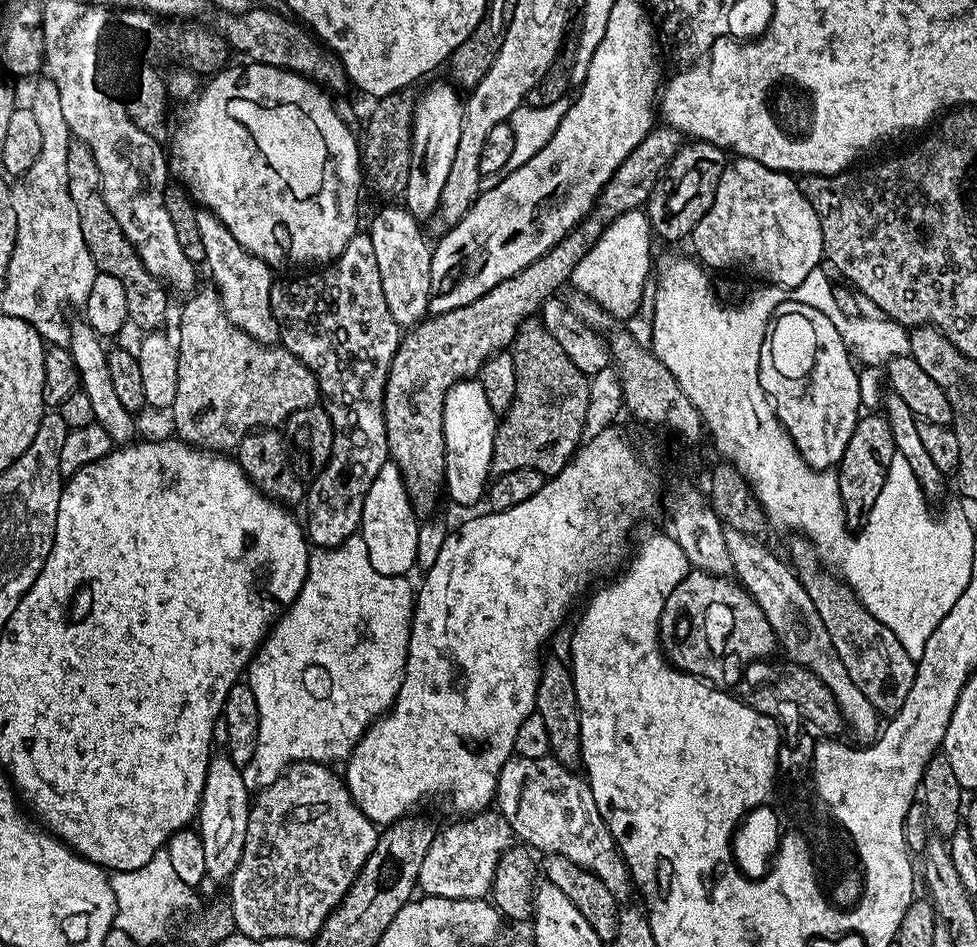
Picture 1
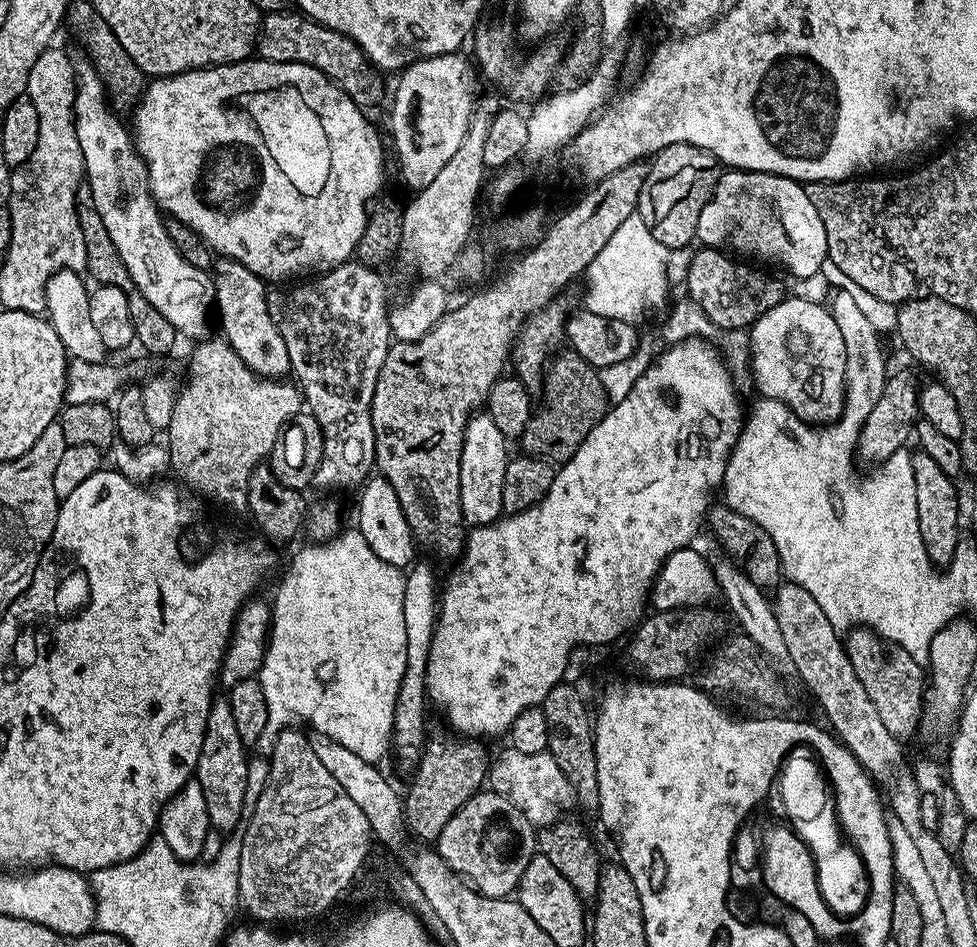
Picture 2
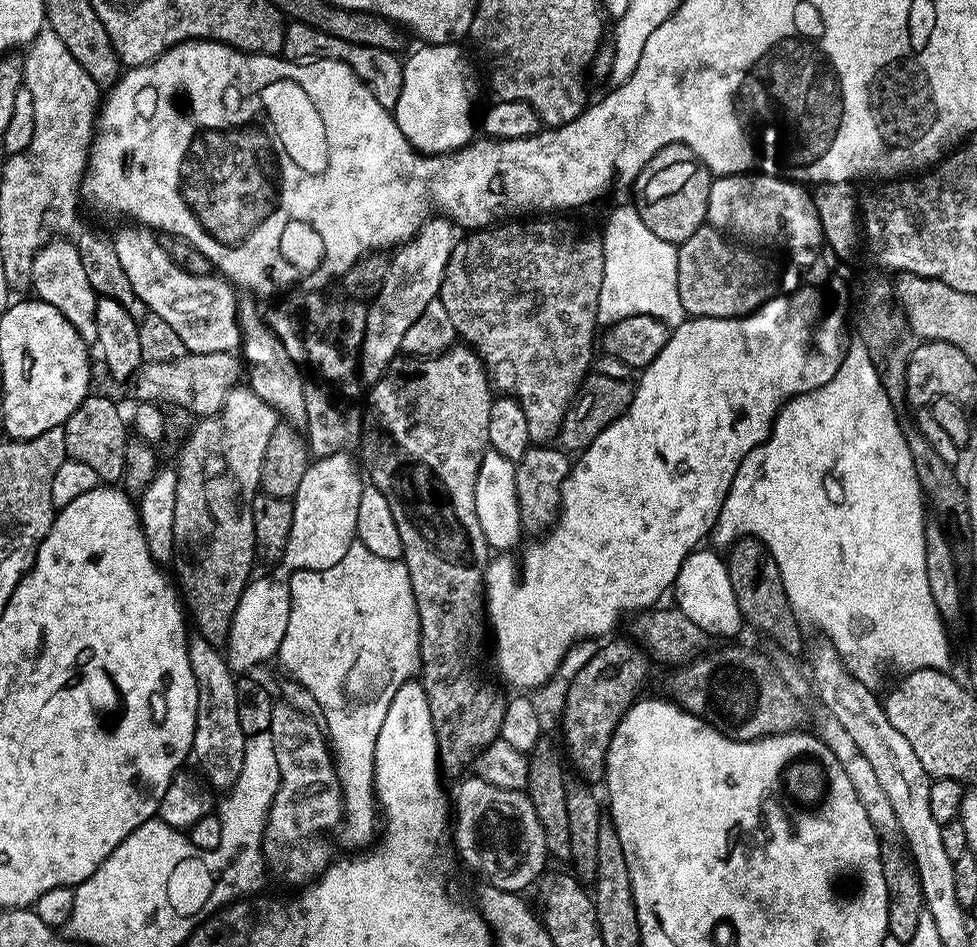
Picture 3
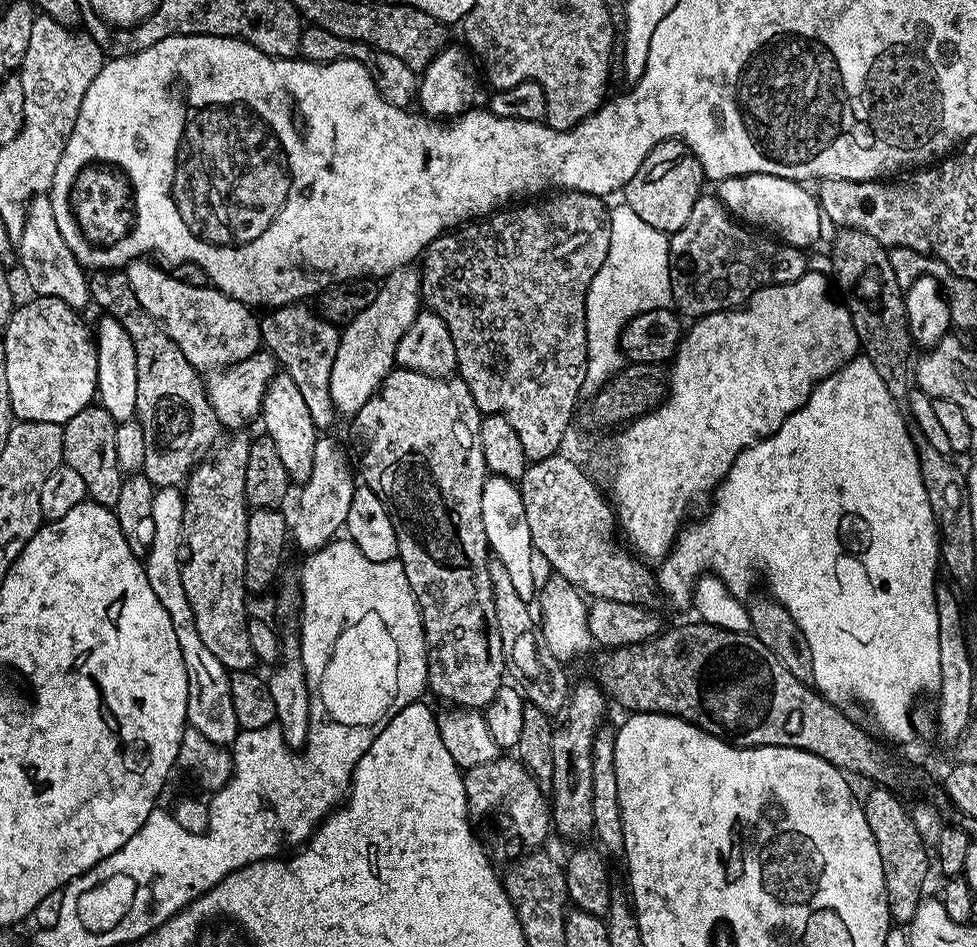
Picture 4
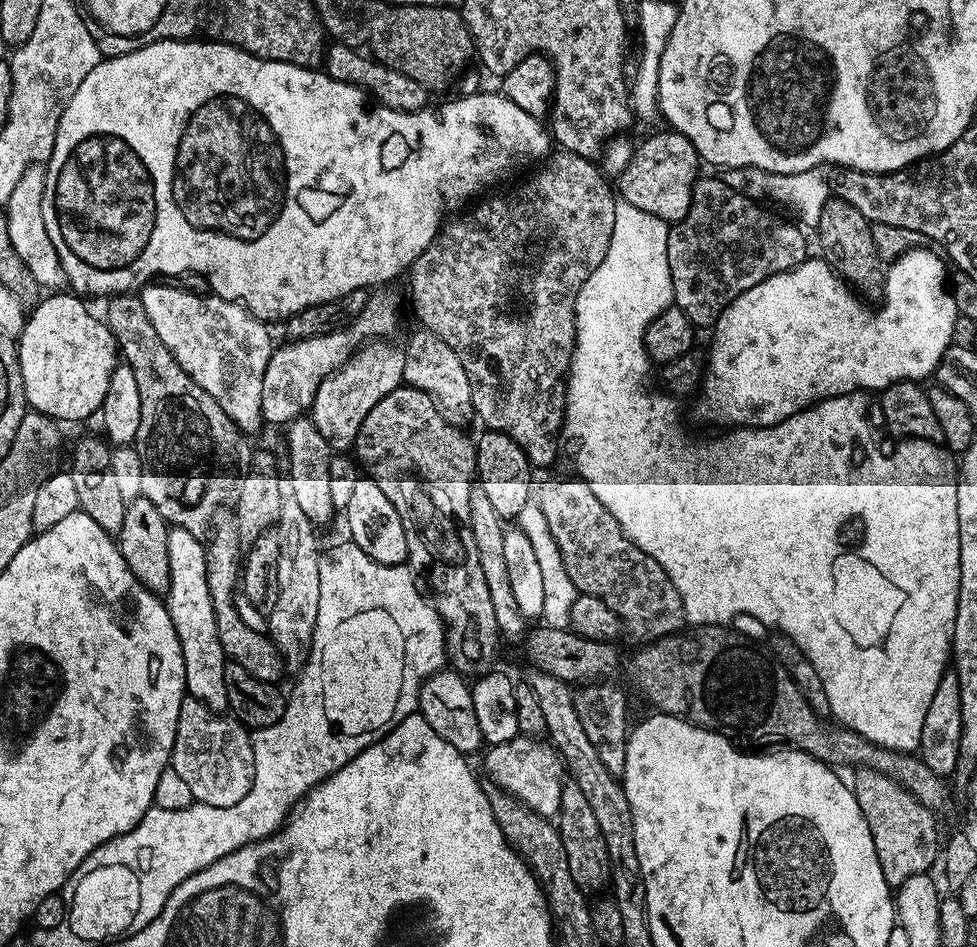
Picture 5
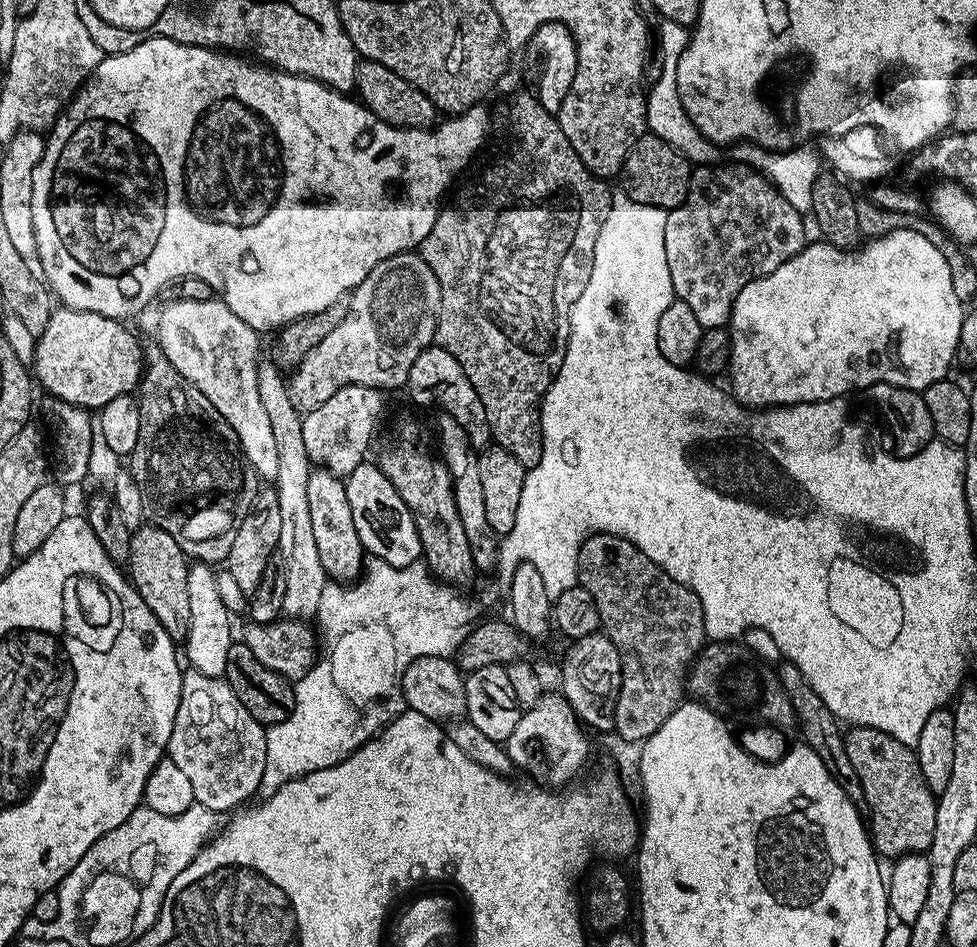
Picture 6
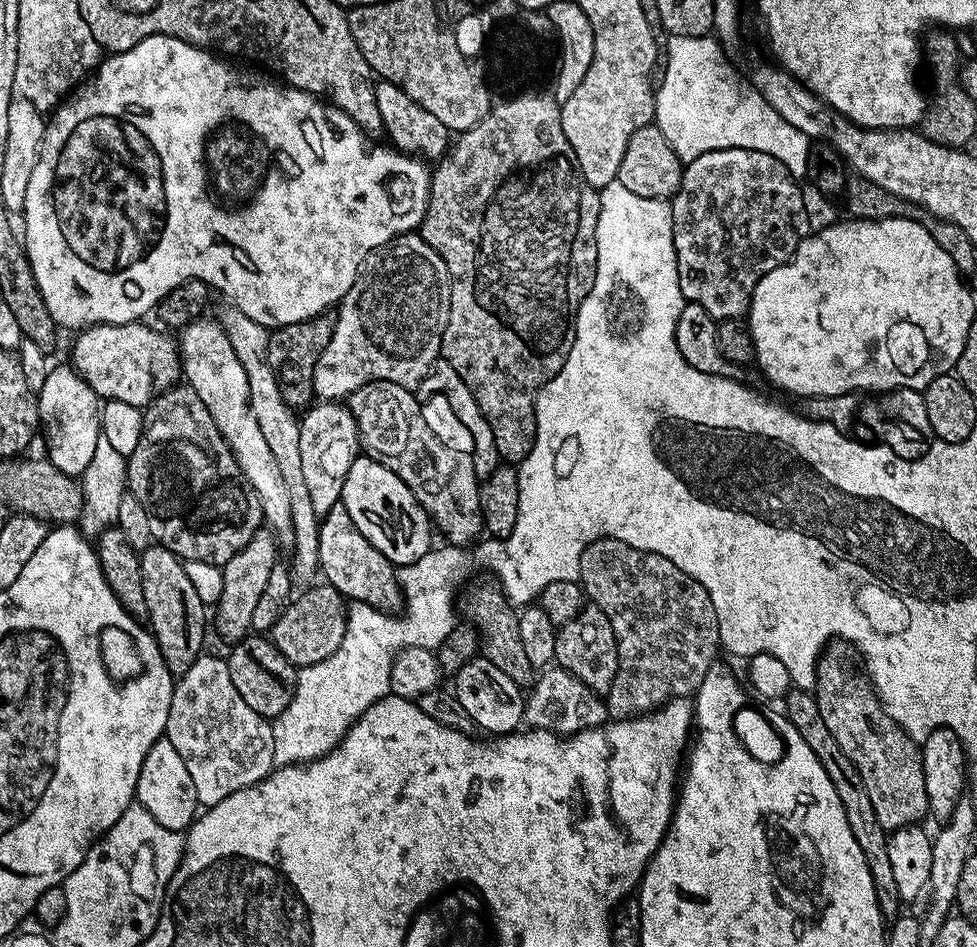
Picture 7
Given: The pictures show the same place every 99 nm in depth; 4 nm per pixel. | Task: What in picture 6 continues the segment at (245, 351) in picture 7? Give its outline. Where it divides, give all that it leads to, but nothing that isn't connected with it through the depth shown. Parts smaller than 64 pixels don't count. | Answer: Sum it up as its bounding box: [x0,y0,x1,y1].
[258,363,326,622]

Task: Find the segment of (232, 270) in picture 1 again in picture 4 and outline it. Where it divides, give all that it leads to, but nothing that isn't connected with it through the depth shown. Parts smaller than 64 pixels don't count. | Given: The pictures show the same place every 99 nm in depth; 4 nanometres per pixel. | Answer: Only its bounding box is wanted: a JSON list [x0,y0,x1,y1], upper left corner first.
[262,374,318,486]

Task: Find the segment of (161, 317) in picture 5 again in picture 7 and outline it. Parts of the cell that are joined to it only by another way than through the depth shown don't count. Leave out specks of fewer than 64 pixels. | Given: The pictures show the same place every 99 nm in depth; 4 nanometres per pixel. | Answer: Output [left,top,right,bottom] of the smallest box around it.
[178,318,294,546]

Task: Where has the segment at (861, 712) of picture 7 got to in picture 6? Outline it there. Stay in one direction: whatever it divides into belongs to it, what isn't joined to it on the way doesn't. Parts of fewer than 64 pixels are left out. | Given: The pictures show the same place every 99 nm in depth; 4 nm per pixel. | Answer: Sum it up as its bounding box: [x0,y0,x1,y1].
[846,726,937,858]

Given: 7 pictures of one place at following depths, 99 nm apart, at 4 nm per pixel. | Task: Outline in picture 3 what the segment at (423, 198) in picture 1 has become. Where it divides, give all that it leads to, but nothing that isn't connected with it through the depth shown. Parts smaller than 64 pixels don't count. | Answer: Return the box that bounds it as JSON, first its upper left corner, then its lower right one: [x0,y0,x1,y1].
[394,43,476,156]

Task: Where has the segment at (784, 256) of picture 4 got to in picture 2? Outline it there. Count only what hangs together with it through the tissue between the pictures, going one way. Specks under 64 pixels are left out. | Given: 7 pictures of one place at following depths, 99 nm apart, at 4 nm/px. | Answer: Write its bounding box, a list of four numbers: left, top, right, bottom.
[686,246,786,329]

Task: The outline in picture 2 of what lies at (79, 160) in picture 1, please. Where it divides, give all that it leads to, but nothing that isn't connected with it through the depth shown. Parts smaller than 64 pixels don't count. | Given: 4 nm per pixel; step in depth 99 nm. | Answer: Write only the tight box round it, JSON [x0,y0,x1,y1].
[76,186,178,356]

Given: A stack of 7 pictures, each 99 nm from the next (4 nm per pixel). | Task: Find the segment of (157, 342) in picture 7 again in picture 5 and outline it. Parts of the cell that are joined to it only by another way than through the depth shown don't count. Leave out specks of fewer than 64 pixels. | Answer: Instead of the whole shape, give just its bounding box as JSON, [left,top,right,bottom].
[16,290,118,422]

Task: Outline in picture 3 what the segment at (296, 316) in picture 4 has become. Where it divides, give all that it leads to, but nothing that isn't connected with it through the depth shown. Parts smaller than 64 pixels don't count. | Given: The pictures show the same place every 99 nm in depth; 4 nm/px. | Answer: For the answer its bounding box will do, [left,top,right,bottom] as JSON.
[266,290,368,458]

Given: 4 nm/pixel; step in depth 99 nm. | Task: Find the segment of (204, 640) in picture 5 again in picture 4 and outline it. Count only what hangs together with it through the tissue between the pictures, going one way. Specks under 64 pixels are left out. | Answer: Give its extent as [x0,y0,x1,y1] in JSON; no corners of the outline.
[143,487,241,746]

